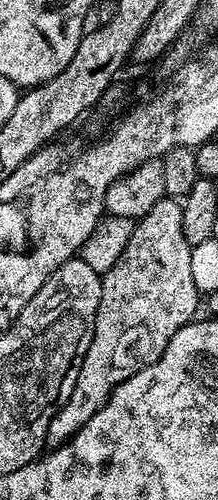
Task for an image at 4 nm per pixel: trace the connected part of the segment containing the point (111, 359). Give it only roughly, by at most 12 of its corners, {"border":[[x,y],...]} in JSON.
{"border":[[163,196],[102,276],[91,347],[46,446],[198,316],[181,202]]}

